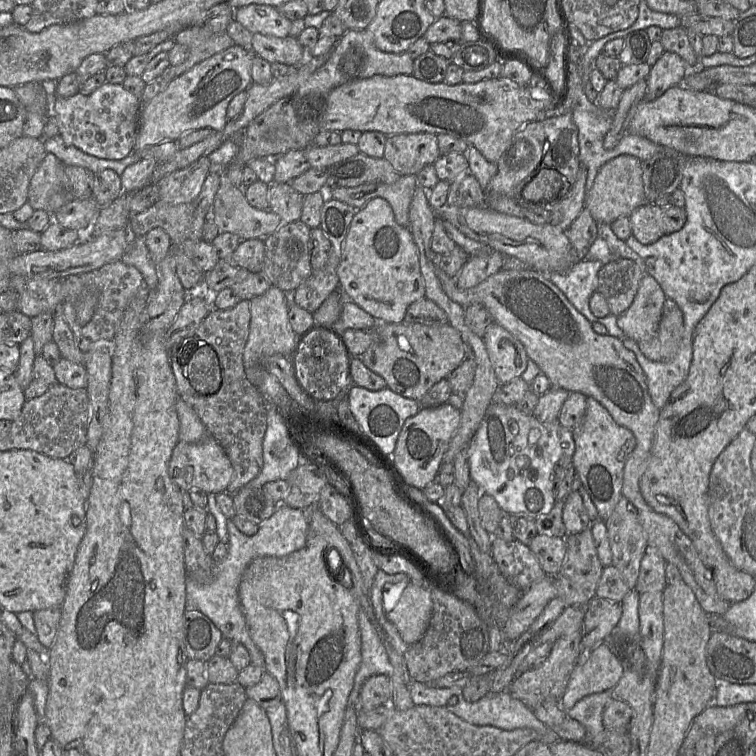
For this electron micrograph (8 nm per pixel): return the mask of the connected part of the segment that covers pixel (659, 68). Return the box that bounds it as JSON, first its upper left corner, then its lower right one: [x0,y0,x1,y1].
[645,51,690,101]

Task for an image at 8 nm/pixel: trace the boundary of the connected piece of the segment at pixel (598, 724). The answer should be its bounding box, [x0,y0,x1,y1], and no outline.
[567,690,613,748]

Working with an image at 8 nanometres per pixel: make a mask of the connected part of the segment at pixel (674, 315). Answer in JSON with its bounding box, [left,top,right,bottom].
[638,298,683,362]

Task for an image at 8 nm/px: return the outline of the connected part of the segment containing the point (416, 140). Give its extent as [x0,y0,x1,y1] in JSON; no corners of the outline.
[383,133,441,175]

